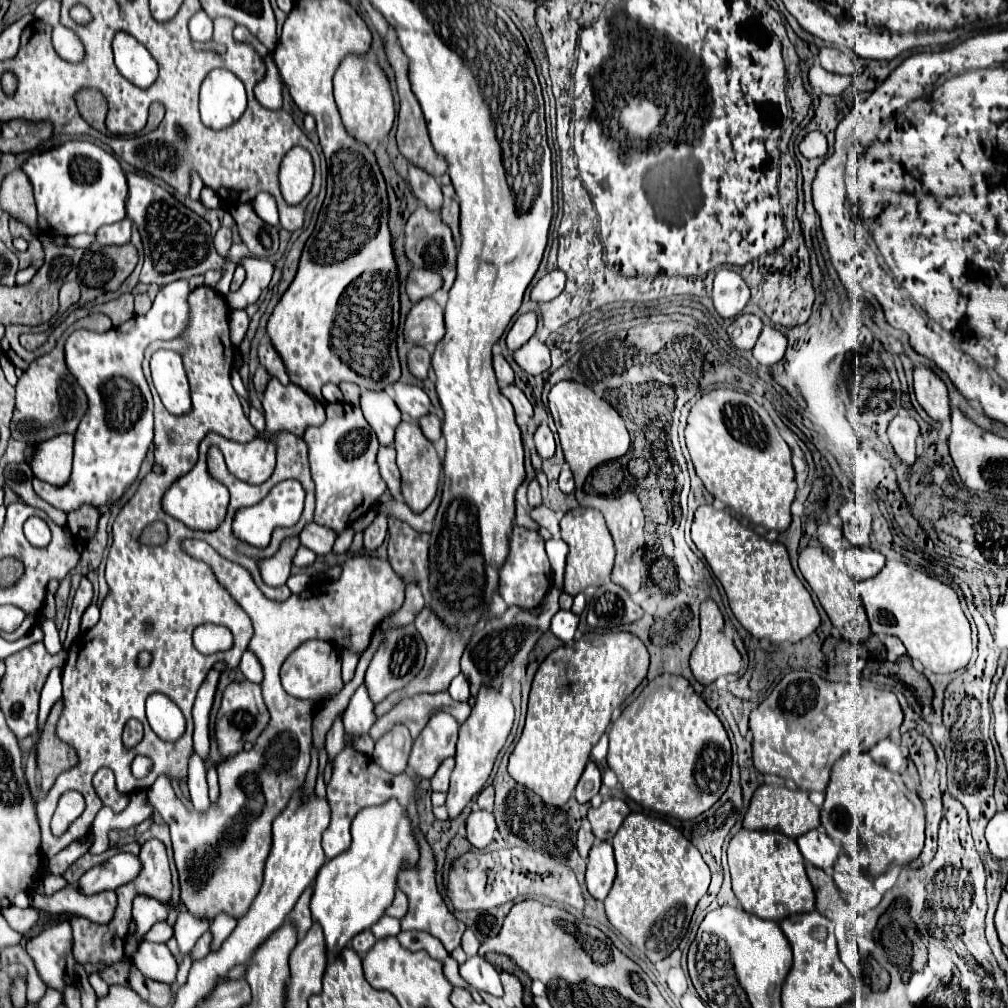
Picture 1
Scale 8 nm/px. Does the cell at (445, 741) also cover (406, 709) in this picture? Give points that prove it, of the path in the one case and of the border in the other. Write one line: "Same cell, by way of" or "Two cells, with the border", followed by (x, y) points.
Two cells, with the border (414, 739), (419, 737), (419, 734), (423, 732), (425, 726), (429, 723), (429, 720), (437, 712), (448, 712), (460, 725)

